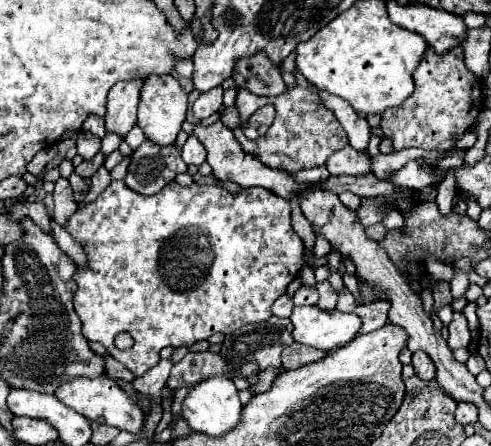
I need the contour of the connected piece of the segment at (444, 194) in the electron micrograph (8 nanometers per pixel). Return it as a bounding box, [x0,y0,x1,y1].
[437,167,455,215]

